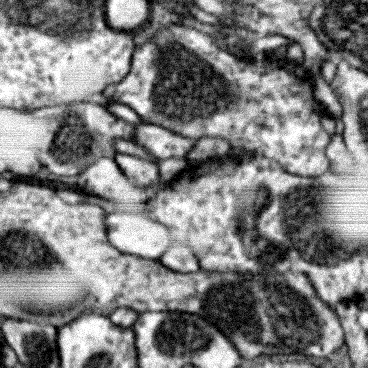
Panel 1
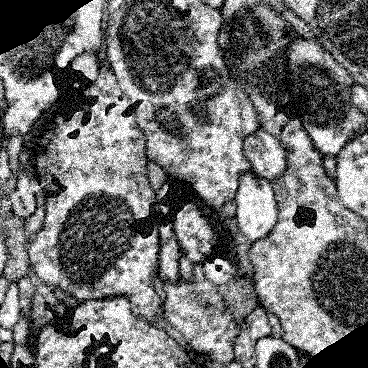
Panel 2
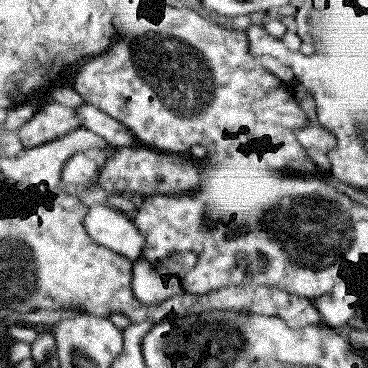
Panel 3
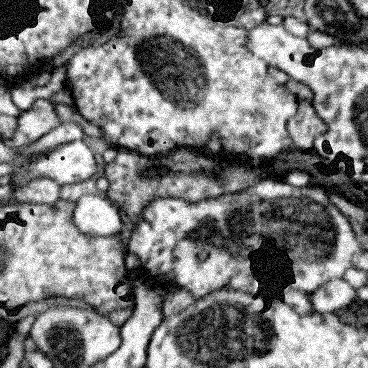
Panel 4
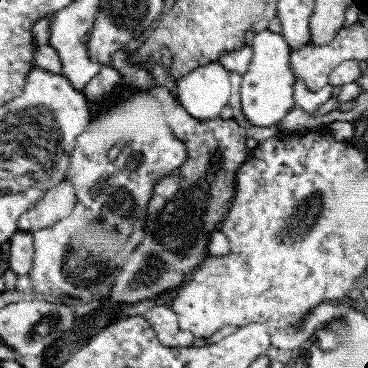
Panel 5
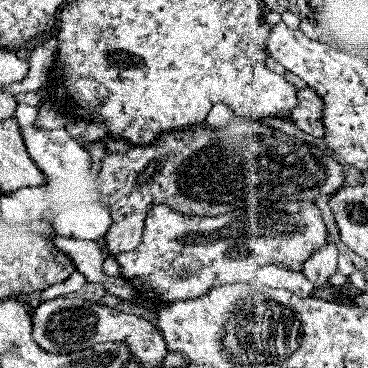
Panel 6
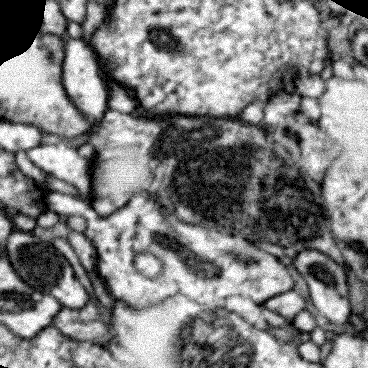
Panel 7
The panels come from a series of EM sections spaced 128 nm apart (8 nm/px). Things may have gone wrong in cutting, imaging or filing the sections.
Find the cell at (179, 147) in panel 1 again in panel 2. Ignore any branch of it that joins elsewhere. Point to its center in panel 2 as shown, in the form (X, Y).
(170, 250)

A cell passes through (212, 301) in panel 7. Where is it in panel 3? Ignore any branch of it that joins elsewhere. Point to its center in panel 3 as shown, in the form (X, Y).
(300, 234)

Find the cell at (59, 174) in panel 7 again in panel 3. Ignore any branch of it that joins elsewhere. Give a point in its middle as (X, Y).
(110, 228)

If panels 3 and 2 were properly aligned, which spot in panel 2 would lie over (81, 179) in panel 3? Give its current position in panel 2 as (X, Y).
(232, 276)

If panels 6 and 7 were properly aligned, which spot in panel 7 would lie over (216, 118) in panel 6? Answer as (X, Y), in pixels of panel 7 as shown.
(235, 123)

